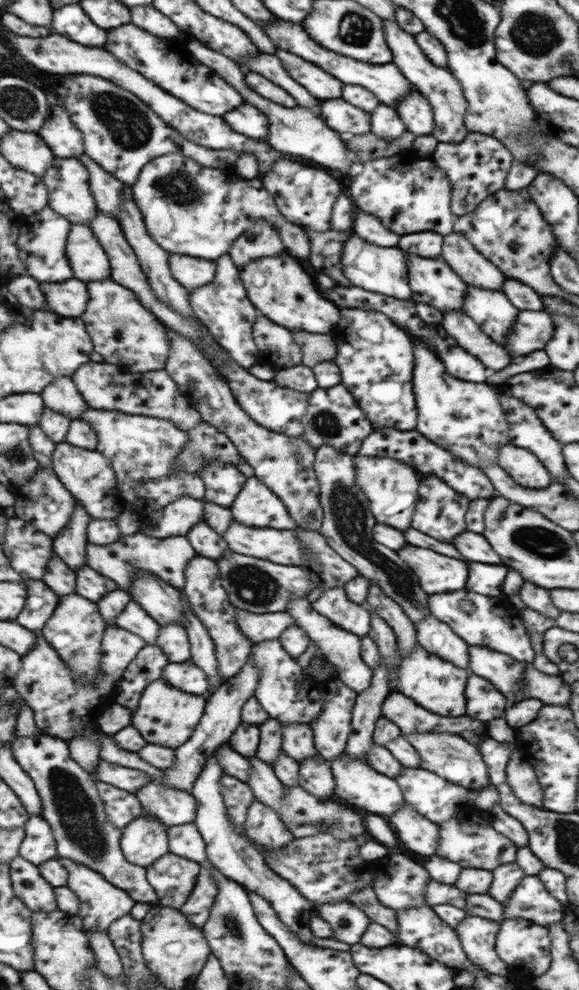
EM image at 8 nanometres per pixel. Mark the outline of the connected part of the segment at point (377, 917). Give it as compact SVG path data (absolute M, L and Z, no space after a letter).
M368 885L362 887L358 892L353 892L347 900L361 908L371 922L381 924L385 926L386 930L390 930L394 934L396 942L398 942L397 911L384 906L377 899L372 887Z

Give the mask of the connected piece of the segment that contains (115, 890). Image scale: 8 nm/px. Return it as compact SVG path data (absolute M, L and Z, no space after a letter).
M60 857L57 859L67 868L68 880L67 887L73 889L77 893L80 900L81 908L77 912L77 916L84 920L87 932L104 932L107 934L110 924L118 918L130 915L130 909L135 904L135 900L121 888L110 884L101 874L93 871L91 868L70 860L68 857Z

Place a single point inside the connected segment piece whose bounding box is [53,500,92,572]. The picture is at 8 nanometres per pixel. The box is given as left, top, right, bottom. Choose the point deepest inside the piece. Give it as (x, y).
(69, 544)

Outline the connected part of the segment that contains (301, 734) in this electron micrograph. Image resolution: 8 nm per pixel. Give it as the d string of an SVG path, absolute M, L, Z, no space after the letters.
M306 724L282 725L282 751L298 762L310 757L322 757L313 746L313 732Z

